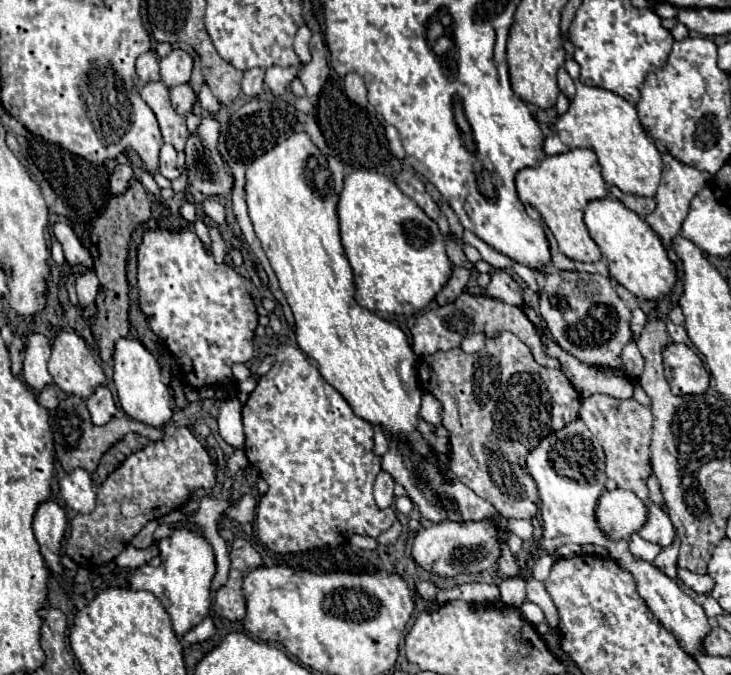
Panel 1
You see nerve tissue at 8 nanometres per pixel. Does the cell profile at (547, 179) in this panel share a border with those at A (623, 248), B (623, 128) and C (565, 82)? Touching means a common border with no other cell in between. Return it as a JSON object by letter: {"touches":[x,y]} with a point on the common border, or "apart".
{"A":{"touches":[587,228]},"B":{"touches":[587,149]},"C":"apart"}

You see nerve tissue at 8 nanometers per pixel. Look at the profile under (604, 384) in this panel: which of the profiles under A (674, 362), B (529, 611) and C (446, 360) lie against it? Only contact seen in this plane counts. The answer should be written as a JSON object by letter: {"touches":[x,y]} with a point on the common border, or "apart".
{"A":"apart","B":"apart","C":{"touches":[571,383]}}

